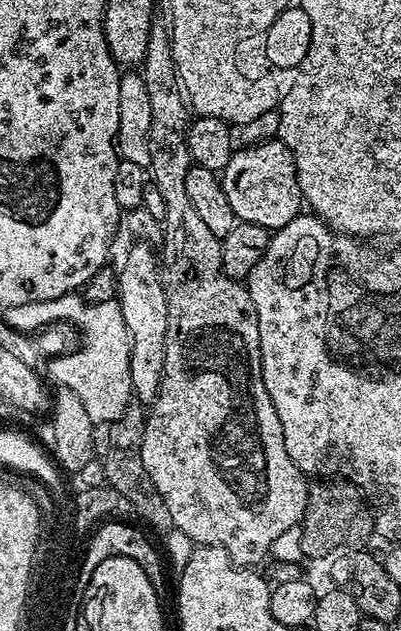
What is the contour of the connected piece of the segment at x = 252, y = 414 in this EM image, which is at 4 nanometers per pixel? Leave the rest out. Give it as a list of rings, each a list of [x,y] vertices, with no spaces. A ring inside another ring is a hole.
[[[156,22],[151,25],[149,34],[149,46],[145,52],[145,58],[141,65],[141,75],[145,82],[146,93],[150,99],[150,113],[152,114],[151,149],[149,158],[150,183],[160,192],[165,202],[165,218],[162,220],[163,240],[161,243],[161,275],[167,289],[167,305],[169,306],[169,326],[165,330],[165,366],[161,374],[161,386],[157,390],[157,398],[149,406],[145,419],[145,434],[141,442],[141,462],[145,462],[145,474],[157,486],[157,494],[165,502],[169,509],[169,518],[172,528],[189,534],[192,545],[202,546],[212,544],[223,548],[231,555],[231,561],[240,566],[259,566],[263,559],[269,556],[273,542],[285,530],[298,525],[306,512],[308,477],[295,465],[293,458],[289,458],[289,450],[285,450],[285,434],[281,430],[281,418],[277,418],[277,410],[273,410],[273,398],[269,398],[269,390],[265,390],[265,378],[261,370],[261,346],[259,345],[259,327],[257,326],[257,306],[253,306],[253,298],[247,292],[246,287],[240,281],[226,275],[223,272],[222,252],[223,241],[220,237],[205,226],[204,220],[197,214],[193,201],[185,190],[185,178],[193,167],[193,161],[187,145],[187,132],[191,129],[193,113],[188,105],[183,86],[179,82],[179,75],[173,62],[173,50],[171,49],[171,30],[166,23]]]

